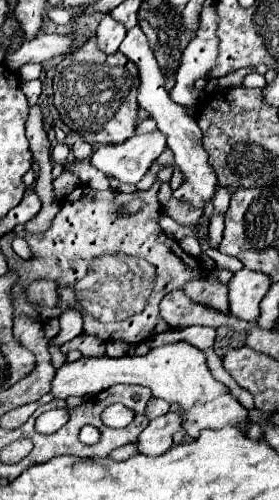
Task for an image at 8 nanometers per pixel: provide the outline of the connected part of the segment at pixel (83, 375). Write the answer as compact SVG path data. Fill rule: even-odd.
M188 342L168 344L150 350L146 356L100 356L100 358L80 358L76 362L66 362L56 370L52 380L52 396L54 398L70 398L70 396L86 396L104 392L116 384L140 384L148 386L154 392L154 398L166 400L168 404L178 404L182 412L182 428L190 438L198 438L200 430L226 428L236 426L246 432L250 422L248 410L230 394L230 390L218 382L206 366L206 356L198 348Z

